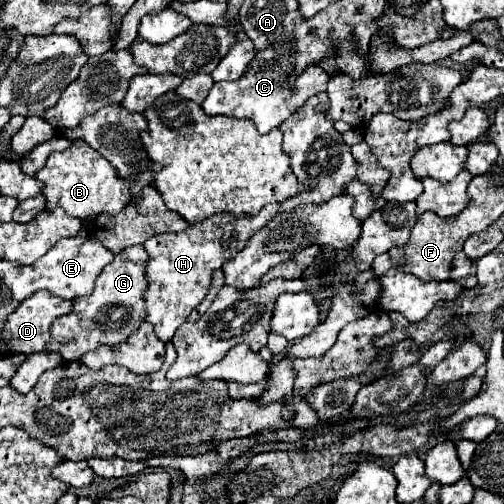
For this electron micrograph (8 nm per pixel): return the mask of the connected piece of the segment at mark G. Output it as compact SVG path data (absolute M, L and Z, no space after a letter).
M133 245L123 249L123 253L115 255L115 259L103 269L97 277L95 289L87 297L73 299L73 311L55 319L51 327L51 341L47 351L57 351L63 355L65 361L77 361L87 351L97 349L99 345L119 345L127 341L131 333L143 323L145 319L145 289L147 289L147 263L149 255L145 253L143 245Z

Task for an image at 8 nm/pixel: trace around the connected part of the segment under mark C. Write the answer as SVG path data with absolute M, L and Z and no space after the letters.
M275 49L261 51L245 71L245 75L237 81L215 83L209 91L207 99L203 101L203 109L211 115L227 115L239 119L251 119L261 133L279 127L291 113L295 113L309 97L327 89L329 75L321 67L307 67L305 73L295 81L295 87L287 87L285 77L289 73L289 59L291 55L279 55Z

